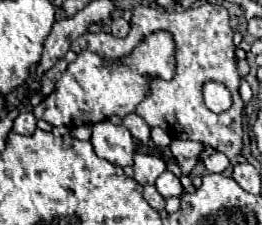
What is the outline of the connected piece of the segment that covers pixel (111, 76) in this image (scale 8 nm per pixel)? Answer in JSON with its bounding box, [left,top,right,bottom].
[33,30,177,128]

